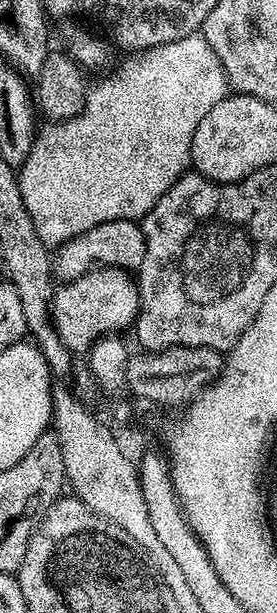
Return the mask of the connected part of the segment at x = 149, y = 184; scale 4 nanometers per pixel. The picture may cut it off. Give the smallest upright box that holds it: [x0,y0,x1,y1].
[17,32,228,247]

